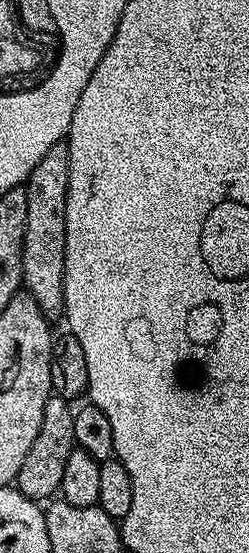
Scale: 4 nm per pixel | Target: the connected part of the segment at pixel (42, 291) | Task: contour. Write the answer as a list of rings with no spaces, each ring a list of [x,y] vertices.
[[[61,141],[48,150],[46,157],[34,165],[26,184],[26,229],[22,249],[23,286],[27,294],[38,301],[38,305],[49,316],[59,316],[64,309],[64,250],[66,249],[66,193],[70,181],[70,157],[68,144]]]

